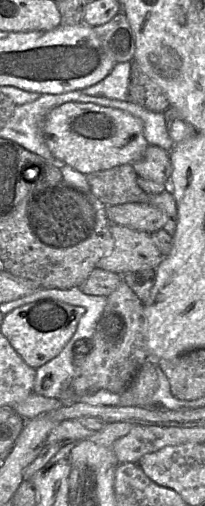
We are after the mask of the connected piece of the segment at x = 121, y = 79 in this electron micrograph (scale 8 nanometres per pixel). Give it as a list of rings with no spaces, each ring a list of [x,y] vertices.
[[[119,62],[103,80],[82,91],[91,96],[103,96],[120,101],[129,101],[130,73],[131,62]]]

